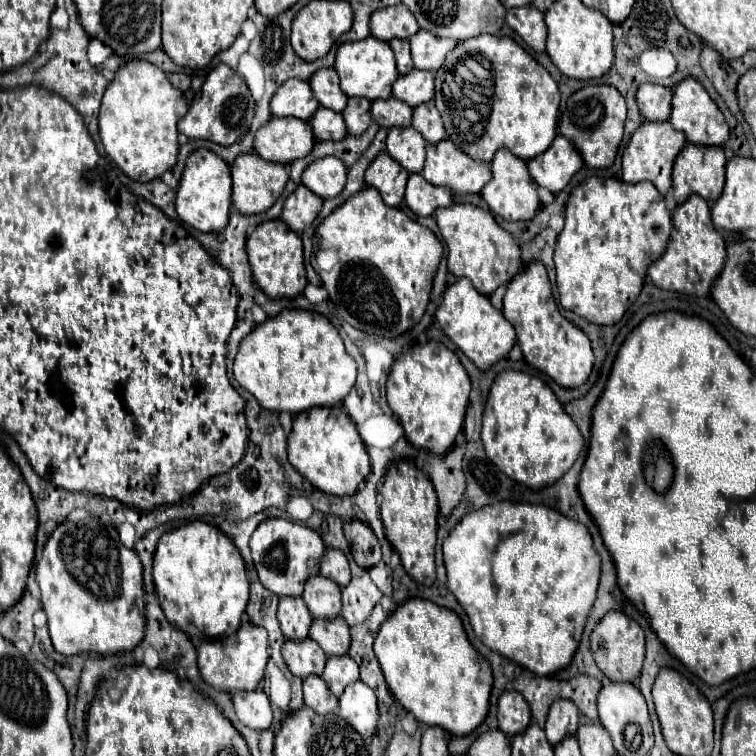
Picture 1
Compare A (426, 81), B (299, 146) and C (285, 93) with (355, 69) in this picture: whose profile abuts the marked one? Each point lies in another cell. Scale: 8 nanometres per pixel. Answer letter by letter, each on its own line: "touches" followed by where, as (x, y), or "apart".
A: touches (393, 84)
B: apart
C: apart

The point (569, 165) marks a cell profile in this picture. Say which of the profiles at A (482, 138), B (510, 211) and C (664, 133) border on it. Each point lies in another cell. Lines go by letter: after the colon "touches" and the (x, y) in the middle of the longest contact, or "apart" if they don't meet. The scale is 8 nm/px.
A: touches (545, 150)
B: touches (531, 174)
C: apart

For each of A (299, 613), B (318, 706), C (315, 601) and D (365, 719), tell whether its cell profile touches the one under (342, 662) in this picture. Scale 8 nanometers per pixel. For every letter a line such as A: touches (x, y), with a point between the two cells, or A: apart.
A: apart
B: touches (328, 687)
C: apart
D: touches (347, 686)

